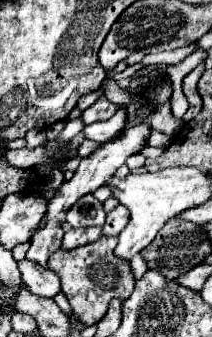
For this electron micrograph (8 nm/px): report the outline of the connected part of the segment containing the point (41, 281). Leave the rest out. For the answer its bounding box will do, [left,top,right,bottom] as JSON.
[18,260,60,298]

